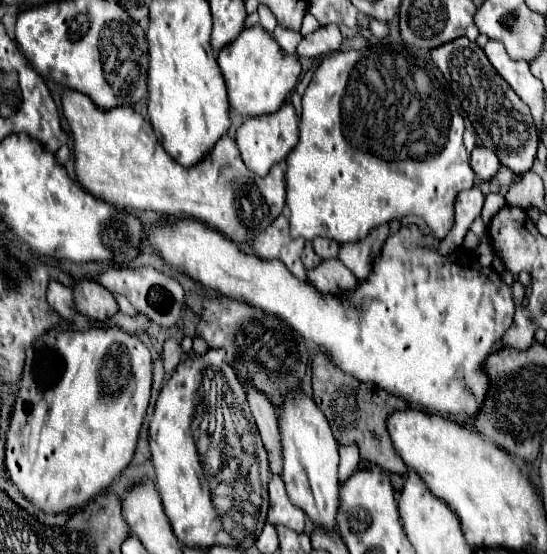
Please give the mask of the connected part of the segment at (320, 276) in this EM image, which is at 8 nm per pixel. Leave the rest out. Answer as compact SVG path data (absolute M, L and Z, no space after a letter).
M338 259L322 261L316 269L308 271L308 279L318 291L324 291L324 295L342 295L346 291L354 291L358 283L348 267L344 267Z

